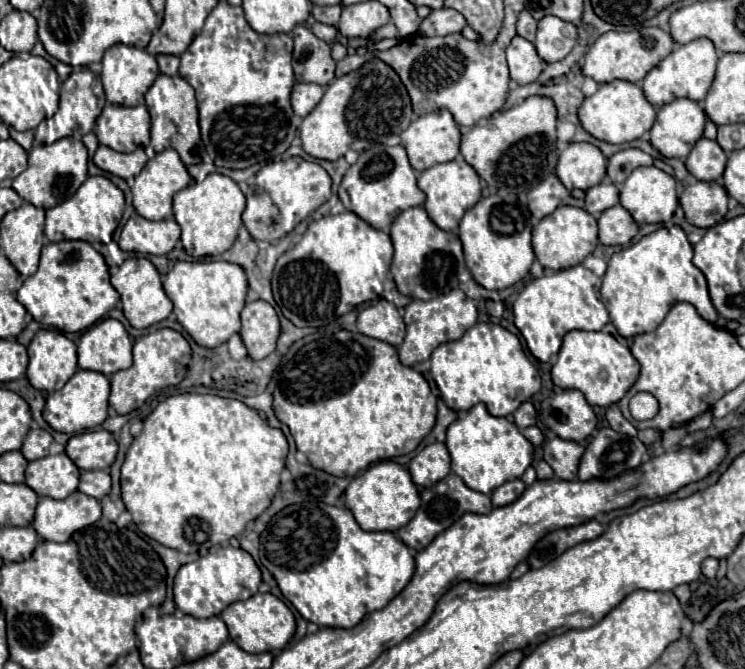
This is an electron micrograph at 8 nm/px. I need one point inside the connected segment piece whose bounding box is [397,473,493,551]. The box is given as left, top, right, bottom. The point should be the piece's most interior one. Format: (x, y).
(446, 501)

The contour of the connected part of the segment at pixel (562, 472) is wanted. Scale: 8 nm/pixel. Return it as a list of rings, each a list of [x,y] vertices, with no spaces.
[[[551,437],[543,445],[545,461],[551,465],[555,475],[563,481],[575,481],[577,479],[577,467],[579,459],[583,455],[585,447],[575,441],[563,441],[559,437]]]

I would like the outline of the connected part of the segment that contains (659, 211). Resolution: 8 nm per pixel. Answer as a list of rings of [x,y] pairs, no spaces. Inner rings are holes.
[[[639,167],[619,189],[621,205],[637,223],[667,223],[677,209],[677,181],[657,167]]]

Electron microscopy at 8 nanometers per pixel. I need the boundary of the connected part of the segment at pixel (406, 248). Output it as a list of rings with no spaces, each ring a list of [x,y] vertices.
[[[409,207],[403,213],[399,213],[399,217],[391,225],[389,235],[395,247],[391,273],[399,293],[413,299],[429,301],[457,287],[457,277],[465,269],[461,241],[455,233],[441,231],[427,217],[423,207]]]

